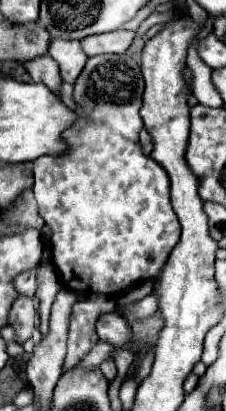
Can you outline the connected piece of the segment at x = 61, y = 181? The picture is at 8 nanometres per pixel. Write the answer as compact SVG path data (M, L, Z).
M103 54L103 56L93 56L87 60L83 72L79 74L79 78L75 80L75 92L73 92L73 100L77 104L75 114L77 120L73 126L69 126L61 138L65 142L65 152L57 154L57 156L39 156L33 164L33 176L35 176L35 184L33 184L33 192L35 192L35 200L39 204L39 216L45 220L45 224L51 226L51 250L53 250L53 262L57 266L61 284L75 290L75 292L91 292L91 294L105 294L105 296L115 296L127 288L131 288L135 282L141 280L149 280L155 278L169 252L173 250L173 246L179 242L181 236L181 226L179 220L171 208L169 202L169 176L163 170L163 166L159 166L151 156L143 154L143 148L139 146L139 132L143 128L143 120L139 116L139 108L141 108L141 98L143 98L143 78L141 78L141 68L139 64L129 56L117 56L117 54Z

